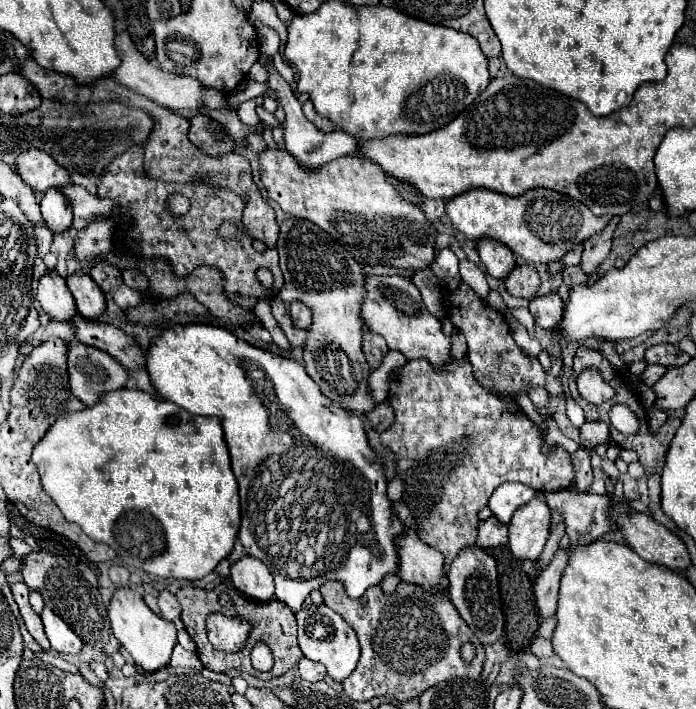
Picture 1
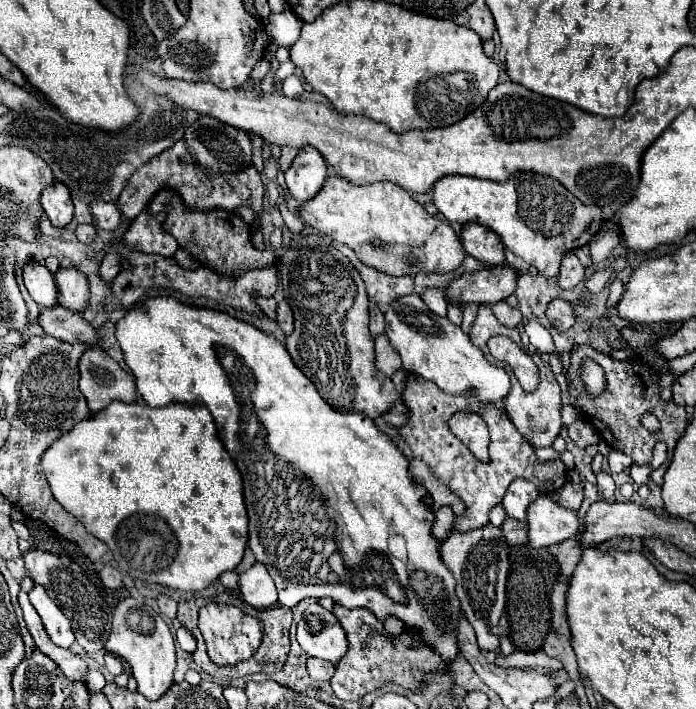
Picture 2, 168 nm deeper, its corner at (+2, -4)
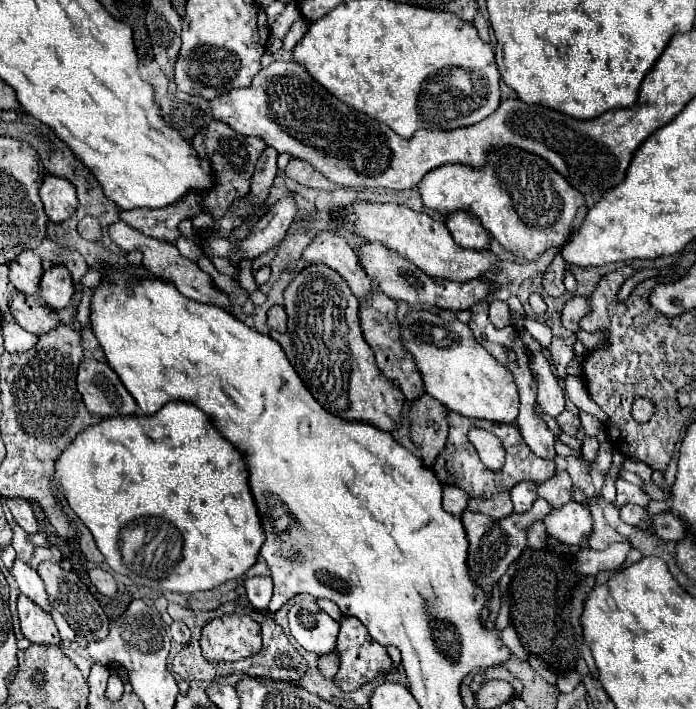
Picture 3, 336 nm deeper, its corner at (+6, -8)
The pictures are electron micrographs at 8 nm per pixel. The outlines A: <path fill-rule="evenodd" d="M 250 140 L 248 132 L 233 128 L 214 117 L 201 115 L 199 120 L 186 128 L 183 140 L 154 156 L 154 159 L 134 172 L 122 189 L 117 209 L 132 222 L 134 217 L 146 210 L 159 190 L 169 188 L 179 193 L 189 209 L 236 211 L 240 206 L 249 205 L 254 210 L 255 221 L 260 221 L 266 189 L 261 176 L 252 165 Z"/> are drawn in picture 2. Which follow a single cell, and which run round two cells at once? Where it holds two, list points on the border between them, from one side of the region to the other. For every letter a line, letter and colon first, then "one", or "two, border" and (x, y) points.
A: two, border (183, 138), (190, 158), (207, 174), (235, 173), (245, 167), (252, 166)

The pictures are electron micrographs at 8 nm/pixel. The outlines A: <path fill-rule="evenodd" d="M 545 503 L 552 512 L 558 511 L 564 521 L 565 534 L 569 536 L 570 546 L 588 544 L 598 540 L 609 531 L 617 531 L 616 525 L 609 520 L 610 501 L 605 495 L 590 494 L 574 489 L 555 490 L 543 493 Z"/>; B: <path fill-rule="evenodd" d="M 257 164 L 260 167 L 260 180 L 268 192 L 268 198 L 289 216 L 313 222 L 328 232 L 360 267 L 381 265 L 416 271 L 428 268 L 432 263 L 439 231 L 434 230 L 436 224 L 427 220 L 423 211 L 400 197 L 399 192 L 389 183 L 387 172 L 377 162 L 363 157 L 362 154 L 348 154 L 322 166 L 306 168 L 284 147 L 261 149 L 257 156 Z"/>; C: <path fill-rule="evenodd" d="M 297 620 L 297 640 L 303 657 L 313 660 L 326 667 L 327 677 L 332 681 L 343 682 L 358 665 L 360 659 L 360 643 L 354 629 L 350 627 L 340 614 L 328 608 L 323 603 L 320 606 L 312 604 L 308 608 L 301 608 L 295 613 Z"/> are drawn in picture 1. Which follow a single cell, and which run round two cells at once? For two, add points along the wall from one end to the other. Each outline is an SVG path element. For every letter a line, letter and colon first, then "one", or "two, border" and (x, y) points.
A: one
B: one
C: one

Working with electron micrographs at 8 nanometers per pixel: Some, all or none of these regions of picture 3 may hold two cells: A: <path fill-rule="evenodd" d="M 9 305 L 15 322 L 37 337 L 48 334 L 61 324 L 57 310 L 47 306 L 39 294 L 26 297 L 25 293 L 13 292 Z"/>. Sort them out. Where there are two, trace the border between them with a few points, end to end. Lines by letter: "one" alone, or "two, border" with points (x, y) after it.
A: one

